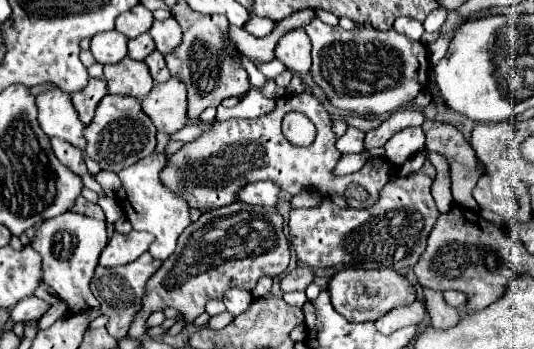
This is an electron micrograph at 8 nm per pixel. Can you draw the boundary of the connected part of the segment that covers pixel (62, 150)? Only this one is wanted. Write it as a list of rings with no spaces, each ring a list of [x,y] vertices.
[[[52,140],[52,150],[54,154],[58,156],[58,160],[70,168],[74,174],[78,174],[82,178],[82,184],[94,192],[98,192],[100,196],[104,196],[104,190],[102,186],[96,182],[96,178],[86,170],[84,166],[84,158],[82,158],[82,152],[78,152],[78,148],[74,148],[72,144],[66,144],[64,140]]]

